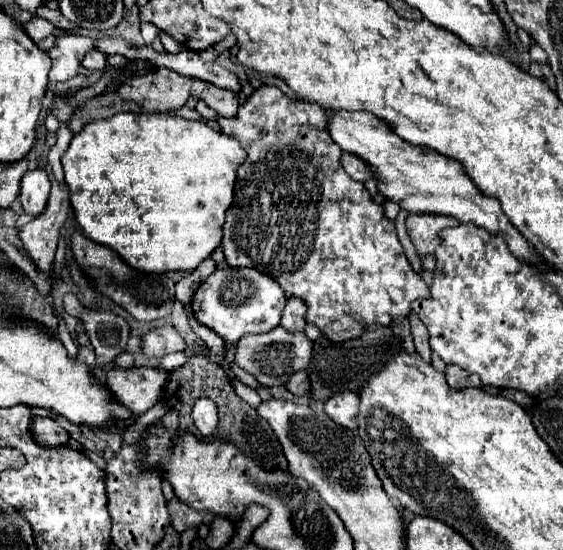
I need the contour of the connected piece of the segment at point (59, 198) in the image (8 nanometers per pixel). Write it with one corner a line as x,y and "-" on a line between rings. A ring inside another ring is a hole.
50,174
50,182
52,182
52,188
50,188
50,198
48,198
48,206
44,214
30,220
20,230
20,238
24,242
26,252
36,262
36,266
44,272
50,272
58,238
60,238
60,230
70,210
66,186
58,182
52,174

